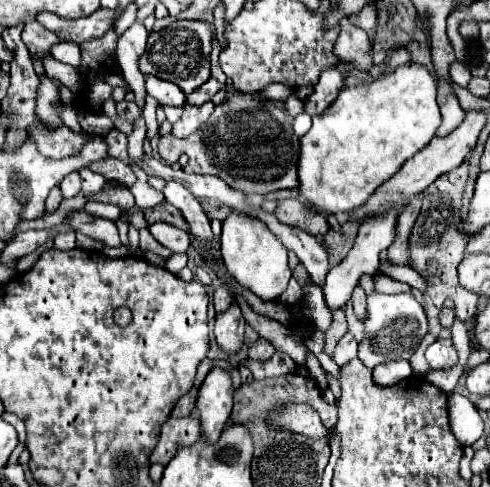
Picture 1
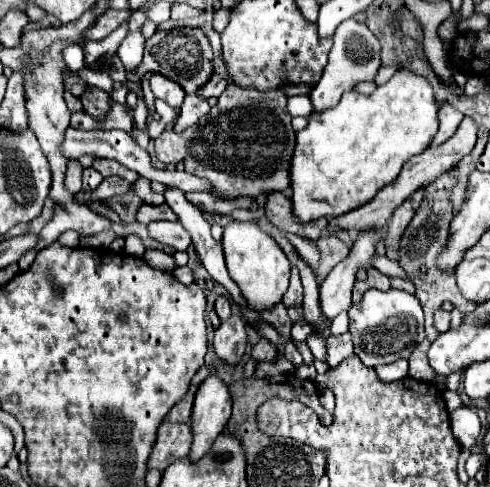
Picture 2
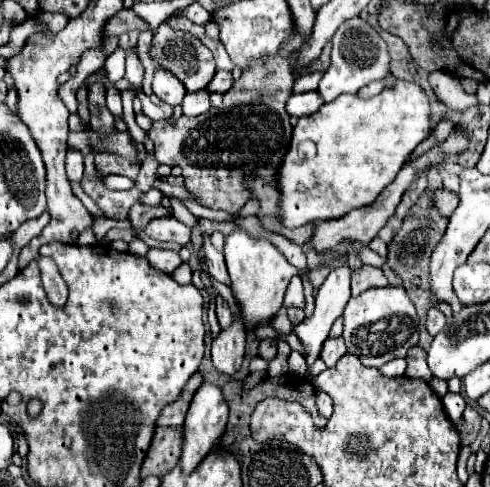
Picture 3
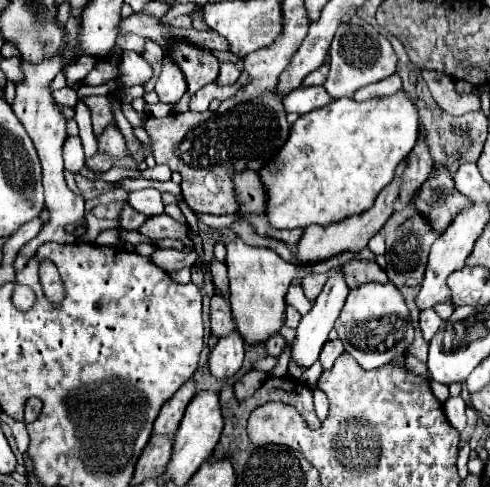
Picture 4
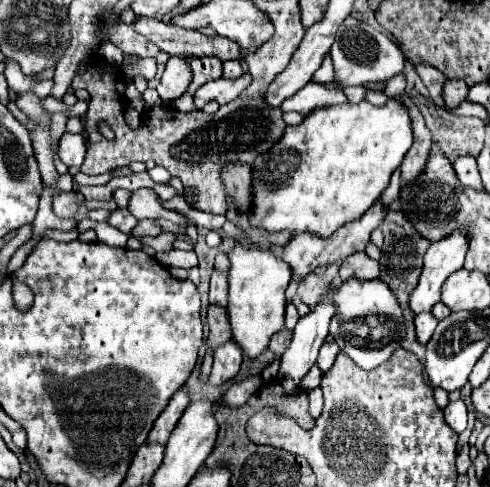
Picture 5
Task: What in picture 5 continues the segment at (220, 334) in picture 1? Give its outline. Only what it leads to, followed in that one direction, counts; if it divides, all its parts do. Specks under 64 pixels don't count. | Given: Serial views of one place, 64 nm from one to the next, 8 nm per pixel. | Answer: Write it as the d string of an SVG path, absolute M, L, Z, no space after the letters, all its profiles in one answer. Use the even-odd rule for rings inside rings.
M228 340L224 346L220 346L214 352L214 366L210 372L210 386L222 386L228 380L232 380L242 364L242 350L234 340Z

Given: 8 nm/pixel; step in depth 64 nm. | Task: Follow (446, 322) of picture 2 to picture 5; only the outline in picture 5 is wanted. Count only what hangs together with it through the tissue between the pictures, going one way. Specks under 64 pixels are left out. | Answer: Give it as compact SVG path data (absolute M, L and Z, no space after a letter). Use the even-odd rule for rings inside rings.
M422 312L422 314L414 316L416 338L418 338L418 342L420 342L420 344L426 344L426 342L430 340L430 336L432 336L432 332L434 332L436 324L438 324L438 322L434 320L434 316L432 316L430 312Z

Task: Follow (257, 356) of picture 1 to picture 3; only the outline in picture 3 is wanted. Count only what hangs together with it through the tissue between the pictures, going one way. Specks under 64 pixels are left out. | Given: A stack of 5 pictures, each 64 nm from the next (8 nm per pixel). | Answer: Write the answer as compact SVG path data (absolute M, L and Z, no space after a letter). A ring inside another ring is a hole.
M272 338L262 340L262 344L260 344L260 358L272 360L276 356L276 352L278 352L278 342L276 340L272 340Z

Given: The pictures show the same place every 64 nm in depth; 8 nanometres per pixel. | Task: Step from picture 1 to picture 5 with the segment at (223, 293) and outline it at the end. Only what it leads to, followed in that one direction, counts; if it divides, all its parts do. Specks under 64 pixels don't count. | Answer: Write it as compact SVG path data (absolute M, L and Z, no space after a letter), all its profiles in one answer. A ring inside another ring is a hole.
M210 306L206 320L208 320L208 326L210 326L208 348L216 350L220 344L226 344L226 340L232 338L230 322L228 322L228 316L226 316L226 308L222 308L222 306Z

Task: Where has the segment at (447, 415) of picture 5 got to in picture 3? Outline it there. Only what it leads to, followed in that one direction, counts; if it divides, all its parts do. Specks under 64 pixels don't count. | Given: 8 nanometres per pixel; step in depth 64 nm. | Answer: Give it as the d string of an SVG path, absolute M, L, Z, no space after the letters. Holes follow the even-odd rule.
M448 392L448 394L442 398L442 404L444 404L444 410L446 410L446 414L448 414L448 418L450 418L452 422L458 422L458 420L462 418L462 412L464 412L466 402L464 402L464 398L462 398L460 394Z

